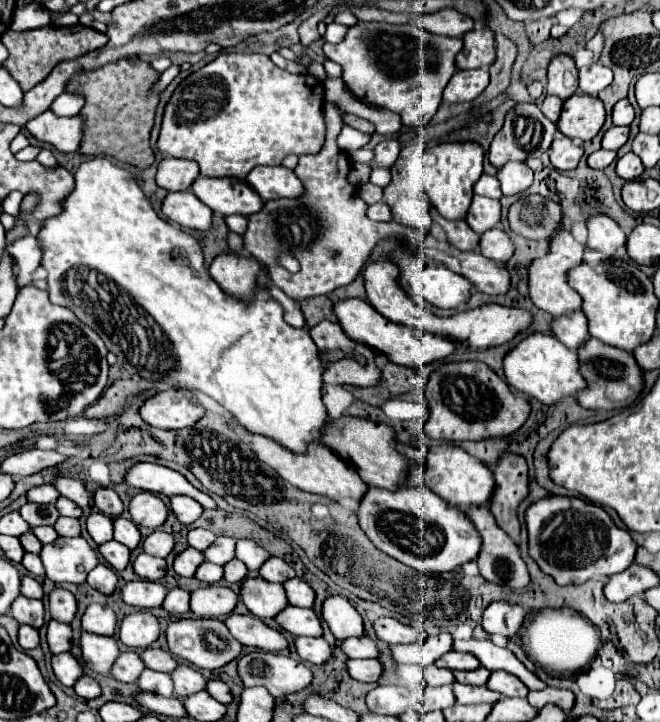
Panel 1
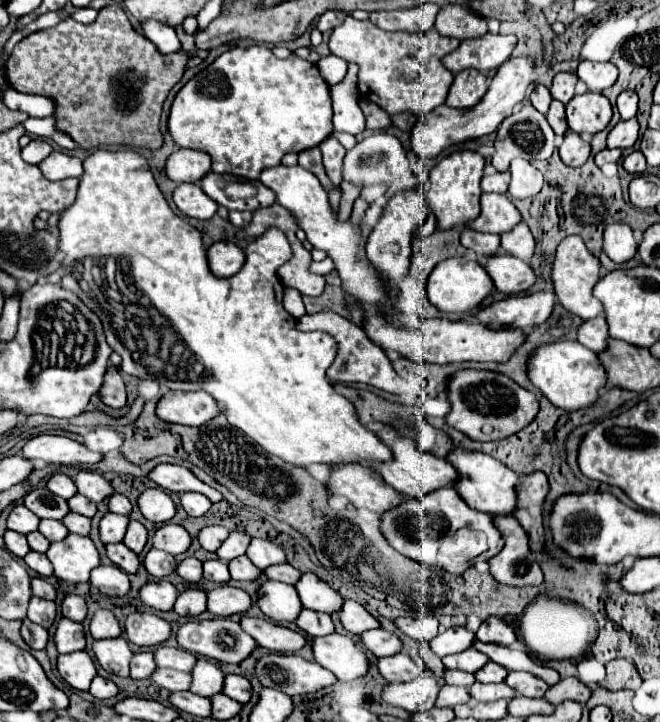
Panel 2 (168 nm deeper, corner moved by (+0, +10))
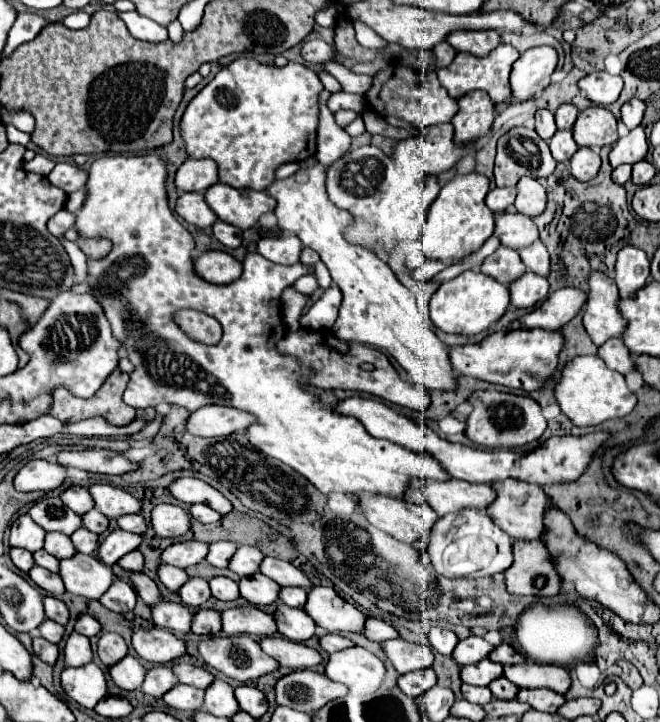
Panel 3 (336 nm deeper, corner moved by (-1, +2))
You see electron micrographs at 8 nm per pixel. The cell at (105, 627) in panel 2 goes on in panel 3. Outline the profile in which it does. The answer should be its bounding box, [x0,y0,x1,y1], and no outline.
[99,633,127,667]

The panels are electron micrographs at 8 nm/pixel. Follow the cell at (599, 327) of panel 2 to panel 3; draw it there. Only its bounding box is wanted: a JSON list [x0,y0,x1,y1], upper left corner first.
[599,339,635,375]

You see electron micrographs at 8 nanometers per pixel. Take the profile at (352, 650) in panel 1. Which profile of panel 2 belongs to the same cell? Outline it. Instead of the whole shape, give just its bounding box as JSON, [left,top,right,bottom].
[360,629,402,657]

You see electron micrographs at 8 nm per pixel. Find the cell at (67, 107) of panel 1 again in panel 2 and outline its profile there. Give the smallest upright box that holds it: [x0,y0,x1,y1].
[2,89,56,117]

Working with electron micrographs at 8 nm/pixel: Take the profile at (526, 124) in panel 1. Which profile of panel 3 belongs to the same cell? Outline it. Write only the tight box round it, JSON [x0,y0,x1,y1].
[495,127,555,187]

